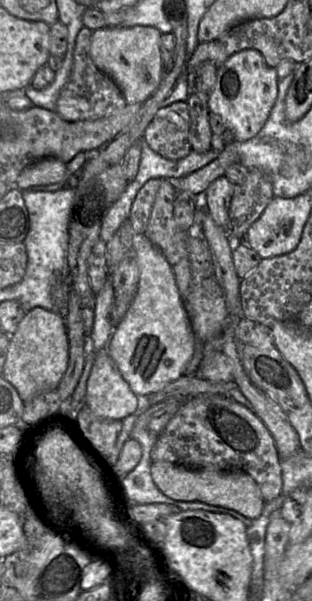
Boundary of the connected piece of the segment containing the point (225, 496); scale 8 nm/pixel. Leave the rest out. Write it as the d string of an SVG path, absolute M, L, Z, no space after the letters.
M166 461L152 463L151 475L162 493L177 501L200 501L214 506L233 509L249 519L258 518L265 501L256 481L240 470L190 469Z

